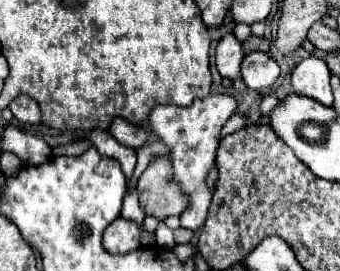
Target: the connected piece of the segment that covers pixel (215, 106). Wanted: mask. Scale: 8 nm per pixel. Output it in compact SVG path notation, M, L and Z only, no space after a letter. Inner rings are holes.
M214 93L204 99L194 99L190 107L176 105L156 105L150 111L148 127L150 131L168 147L168 159L172 163L172 181L180 187L182 195L188 199L186 209L180 213L180 225L190 231L198 231L212 203L212 189L208 185L208 175L216 165L216 149L220 145L220 131L226 121L236 113L238 101L230 93Z

